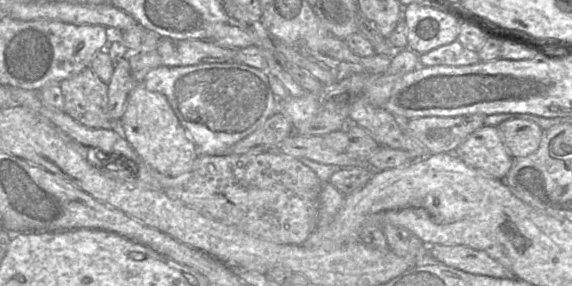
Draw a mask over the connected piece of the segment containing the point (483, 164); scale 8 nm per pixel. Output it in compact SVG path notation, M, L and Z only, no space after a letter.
M482 126L473 132L454 153L467 165L499 180L505 178L513 161L493 126Z

